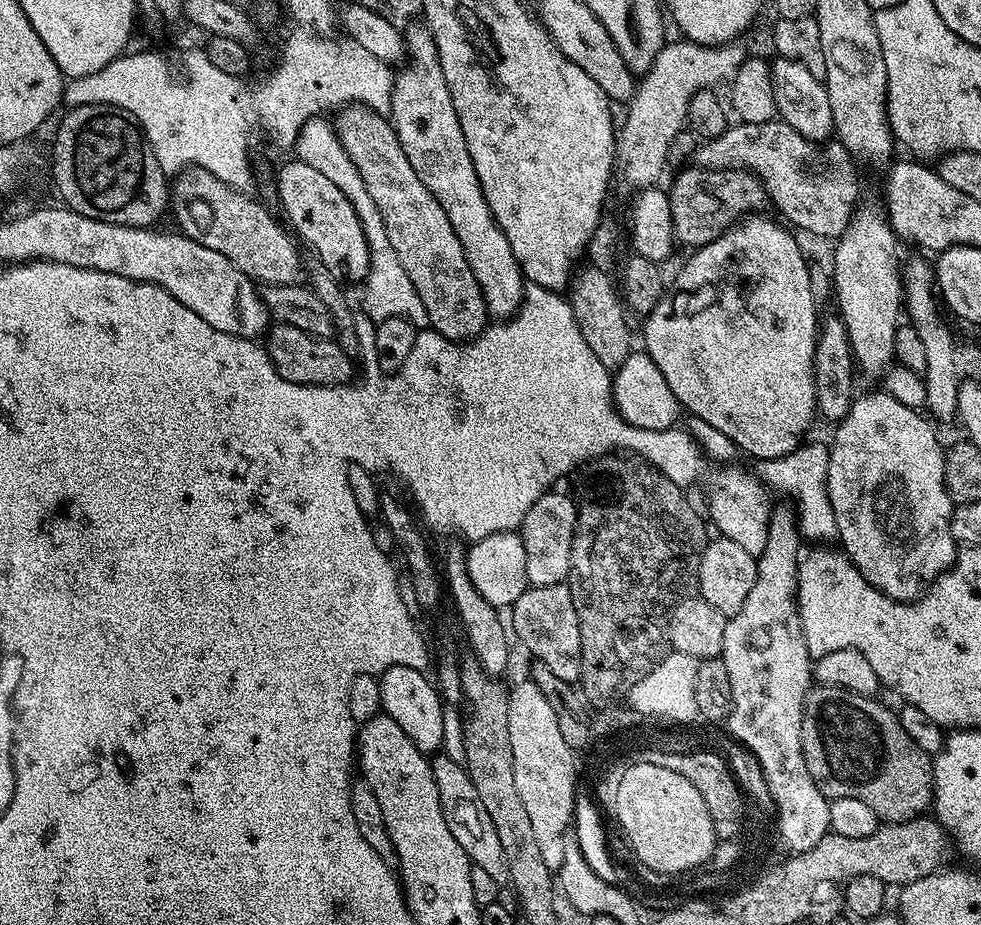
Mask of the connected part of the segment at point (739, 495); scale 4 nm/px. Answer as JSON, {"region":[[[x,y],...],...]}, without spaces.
{"region":[[[720,466],[716,468],[718,469],[716,472],[716,489],[714,489],[712,492],[712,501],[710,501],[708,504],[709,513],[707,512],[707,515],[710,517],[710,520],[710,515],[712,515],[712,520],[714,523],[716,523],[717,530],[720,531],[717,533],[719,533],[719,535],[723,537],[723,539],[729,540],[730,542],[738,542],[738,546],[742,546],[742,550],[746,550],[746,554],[758,557],[762,554],[762,550],[766,550],[766,530],[768,529],[768,518],[770,515],[770,503],[768,504],[768,497],[770,496],[769,493],[766,491],[764,484],[762,484],[751,471],[743,472],[743,470],[740,468],[732,467],[734,466]]]}

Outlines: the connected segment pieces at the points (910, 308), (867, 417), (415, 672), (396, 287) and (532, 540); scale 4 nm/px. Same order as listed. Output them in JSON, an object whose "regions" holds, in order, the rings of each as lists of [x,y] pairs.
{"regions":[[[[912,260],[909,264],[907,261],[902,272],[902,304],[906,309],[907,319],[918,330],[918,338],[922,338],[926,350],[926,370],[922,375],[926,386],[927,411],[932,411],[940,420],[948,420],[951,416],[953,419],[957,415],[958,390],[962,383],[956,365],[952,362],[952,352],[958,344],[952,339],[951,332],[940,317],[938,292],[934,287],[934,268],[929,261],[928,264],[924,260]]],[[[877,390],[868,392],[865,396],[857,395],[852,401],[850,410],[844,415],[843,420],[835,425],[836,437],[830,441],[829,452],[829,478],[828,490],[832,507],[834,508],[835,521],[837,523],[838,544],[845,556],[852,564],[882,594],[886,594],[892,600],[911,602],[920,599],[927,592],[930,585],[938,577],[947,572],[958,555],[958,545],[951,530],[954,505],[944,487],[944,459],[945,449],[940,449],[940,440],[936,432],[920,417],[921,413],[914,408],[907,408],[902,402],[898,402],[889,392]]],[[[390,666],[380,673],[381,702],[383,715],[394,718],[402,730],[418,746],[418,750],[425,754],[436,754],[441,751],[440,743],[444,740],[444,708],[442,699],[435,683],[424,677],[425,673],[419,668],[410,666]]],[[[355,186],[347,189],[348,201],[354,206],[354,214],[358,214],[358,222],[362,226],[362,234],[366,234],[366,246],[370,254],[368,276],[362,282],[364,288],[364,312],[379,322],[386,318],[406,318],[417,326],[427,325],[426,306],[422,306],[422,298],[418,298],[418,290],[414,290],[414,282],[410,282],[410,274],[402,267],[398,253],[390,243],[386,234],[386,222],[382,222],[382,214],[378,214],[378,206],[374,206],[374,198],[364,192],[363,187]]],[[[549,490],[540,495],[538,502],[534,502],[530,510],[526,510],[526,518],[520,523],[518,529],[518,535],[522,538],[522,546],[526,546],[526,578],[529,585],[534,588],[563,584],[567,581],[570,570],[570,554],[572,553],[572,539],[576,533],[578,504],[569,493],[568,497],[564,492],[555,491]]]]}

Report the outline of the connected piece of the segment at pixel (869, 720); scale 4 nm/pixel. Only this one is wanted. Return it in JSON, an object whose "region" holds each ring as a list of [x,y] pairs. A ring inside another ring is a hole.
{"region":[[[823,686],[809,688],[804,699],[804,713],[802,714],[802,754],[806,762],[806,770],[810,770],[810,778],[814,778],[814,786],[818,786],[818,790],[829,802],[838,798],[858,798],[860,801],[866,802],[866,806],[870,806],[870,810],[874,810],[876,817],[884,824],[901,824],[907,820],[912,820],[915,816],[925,815],[933,807],[933,757],[929,753],[923,752],[918,746],[918,742],[914,742],[914,738],[910,738],[910,734],[906,734],[906,730],[902,730],[899,715],[895,711],[891,712],[886,705],[879,704],[878,701],[879,699],[859,696],[841,688],[826,688]]]}

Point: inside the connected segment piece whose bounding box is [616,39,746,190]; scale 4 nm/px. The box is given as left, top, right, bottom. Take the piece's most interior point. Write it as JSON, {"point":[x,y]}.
{"point":[658,111]}

